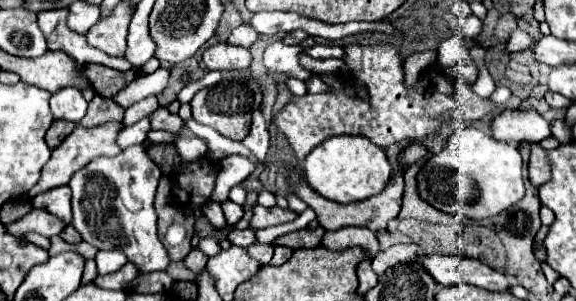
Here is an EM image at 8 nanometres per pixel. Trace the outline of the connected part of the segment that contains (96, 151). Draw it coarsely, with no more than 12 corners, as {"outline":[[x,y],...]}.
{"outline":[[121,122],[75,130],[53,150],[29,196],[65,186],[97,156],[115,156]]}

